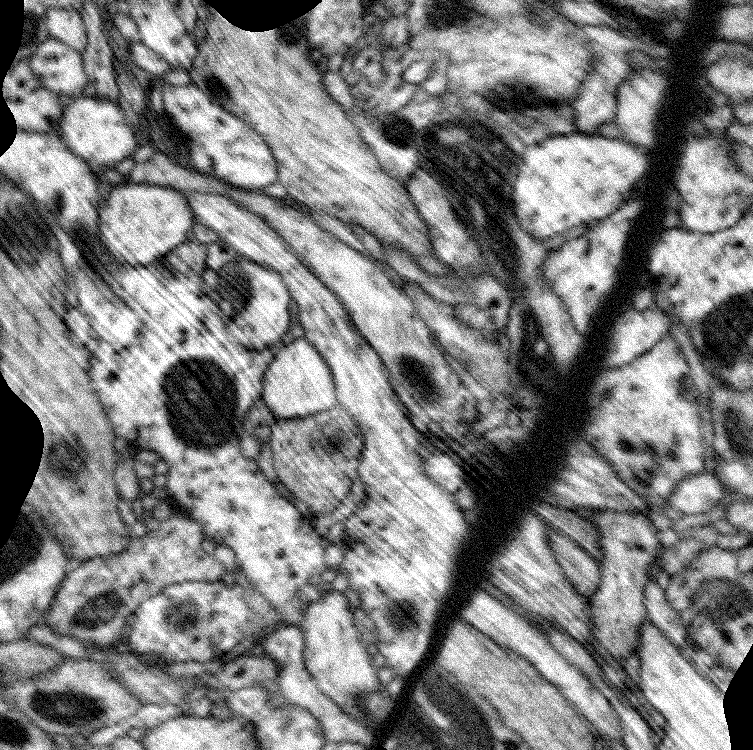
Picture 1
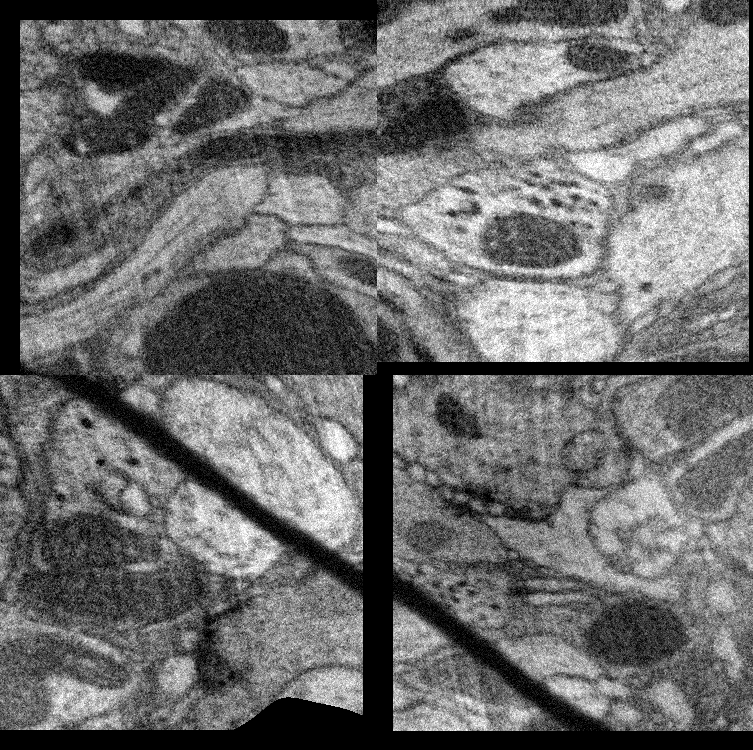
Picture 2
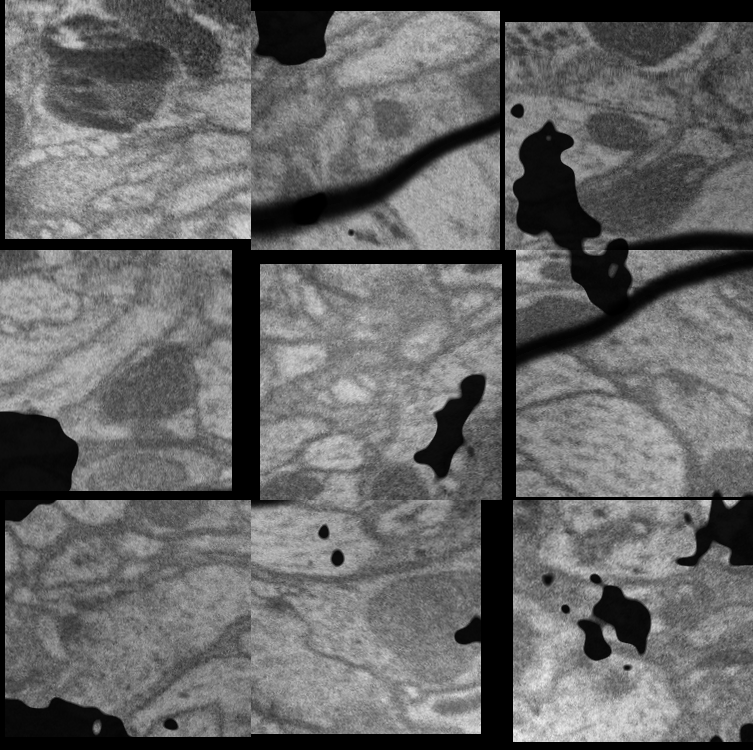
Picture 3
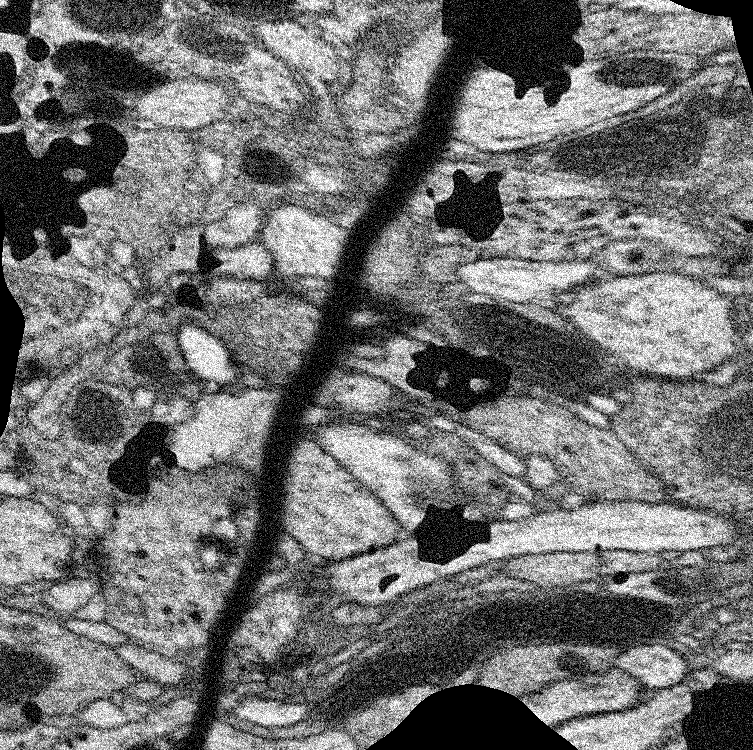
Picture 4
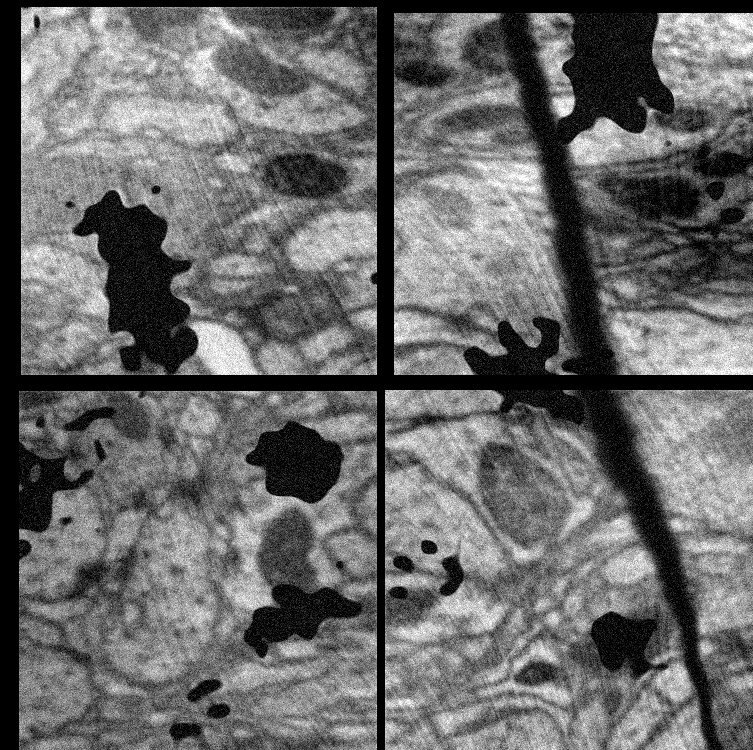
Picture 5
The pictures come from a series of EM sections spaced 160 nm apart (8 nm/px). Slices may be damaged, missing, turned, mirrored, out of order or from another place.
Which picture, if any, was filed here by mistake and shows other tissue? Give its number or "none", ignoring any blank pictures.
1

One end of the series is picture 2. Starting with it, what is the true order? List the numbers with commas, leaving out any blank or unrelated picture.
2, 3, 4, 5

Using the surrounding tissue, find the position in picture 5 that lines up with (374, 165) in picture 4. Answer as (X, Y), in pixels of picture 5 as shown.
(401, 147)

